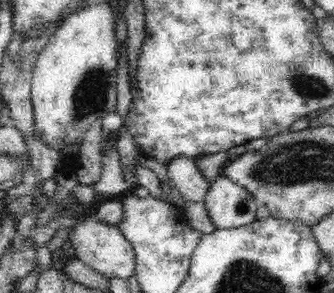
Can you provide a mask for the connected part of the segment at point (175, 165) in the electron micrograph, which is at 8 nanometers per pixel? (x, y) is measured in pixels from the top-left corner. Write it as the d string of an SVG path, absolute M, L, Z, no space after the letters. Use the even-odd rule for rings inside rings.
M176 157L167 163L168 179L187 201L203 201L211 182L208 181L188 157Z

